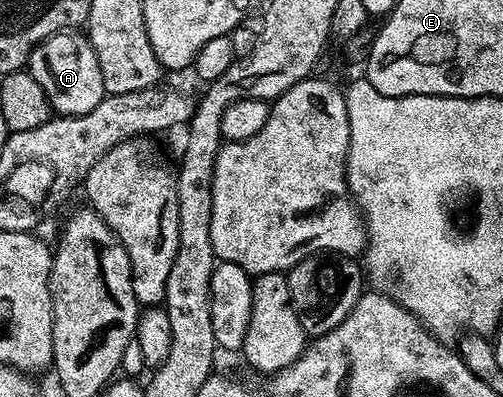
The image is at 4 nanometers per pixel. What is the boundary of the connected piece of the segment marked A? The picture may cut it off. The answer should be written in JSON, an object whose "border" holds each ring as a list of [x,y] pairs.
{"border":[[[64,30],[48,36],[30,53],[28,69],[36,84],[44,88],[51,111],[63,118],[92,112],[92,108],[96,108],[96,104],[100,104],[107,95],[104,76],[100,76],[100,60],[96,60],[89,37],[82,32]]]}

